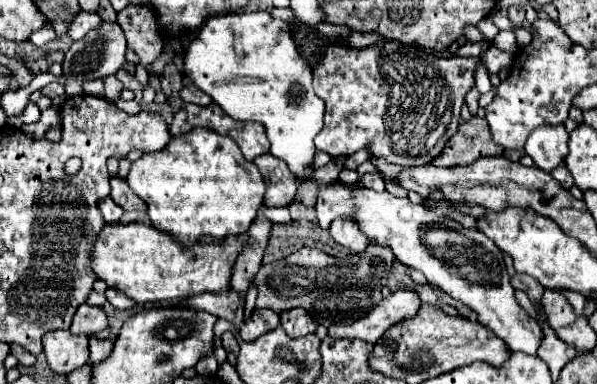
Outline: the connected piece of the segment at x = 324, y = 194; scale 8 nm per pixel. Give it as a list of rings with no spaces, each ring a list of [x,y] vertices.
[[[341,181],[321,185],[313,209],[321,229],[329,229],[337,217],[351,217],[371,243],[389,247],[397,261],[421,271],[429,285],[469,307],[471,313],[477,315],[477,321],[491,327],[491,331],[495,331],[511,351],[523,351],[529,355],[537,353],[543,339],[541,329],[517,303],[503,253],[481,231],[467,229],[429,207],[413,205],[407,197],[395,197],[387,191],[375,193],[365,187],[351,189]]]

